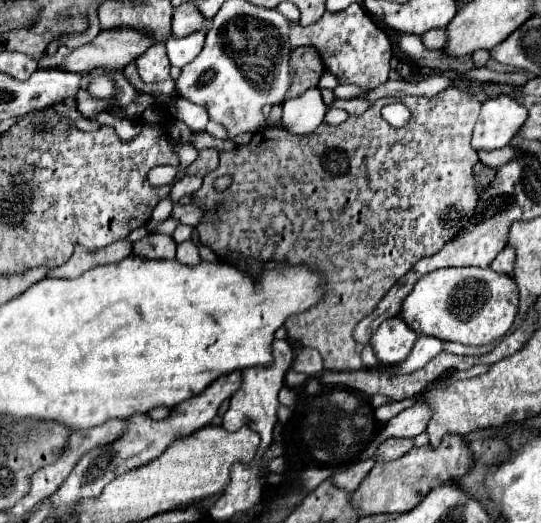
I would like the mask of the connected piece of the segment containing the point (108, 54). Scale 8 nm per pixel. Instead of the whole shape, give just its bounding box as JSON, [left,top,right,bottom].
[62,27,152,73]

